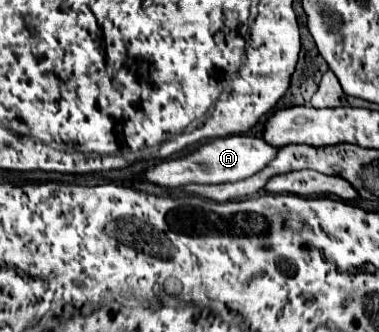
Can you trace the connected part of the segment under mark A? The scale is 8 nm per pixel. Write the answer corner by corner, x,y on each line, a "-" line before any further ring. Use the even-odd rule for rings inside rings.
235,134
235,136
211,140
211,142
203,144
201,148
197,148
195,152
191,152
191,154
187,154
183,158
161,162
155,168
149,168
143,178
147,182
155,182
159,186
187,186
187,184
235,182
235,180
249,178
249,176
257,174
259,170
263,170
267,166
267,162
273,162
277,150
279,148
263,142
263,138
259,138
259,136

